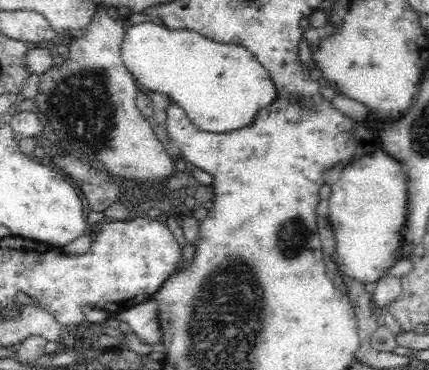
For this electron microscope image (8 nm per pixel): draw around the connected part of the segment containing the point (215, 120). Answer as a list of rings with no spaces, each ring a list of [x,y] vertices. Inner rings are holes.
[[[153,22],[128,25],[120,49],[125,68],[142,90],[161,91],[171,98],[201,132],[226,133],[249,126],[260,110],[276,99],[276,87],[265,66],[247,48],[225,45],[201,36],[195,30],[169,29]]]

